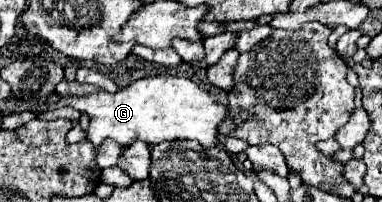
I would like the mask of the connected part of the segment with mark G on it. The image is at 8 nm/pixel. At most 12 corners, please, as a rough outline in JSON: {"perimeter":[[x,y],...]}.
{"perimeter":[[191,79],[63,97],[87,139],[221,145],[229,107]]}

